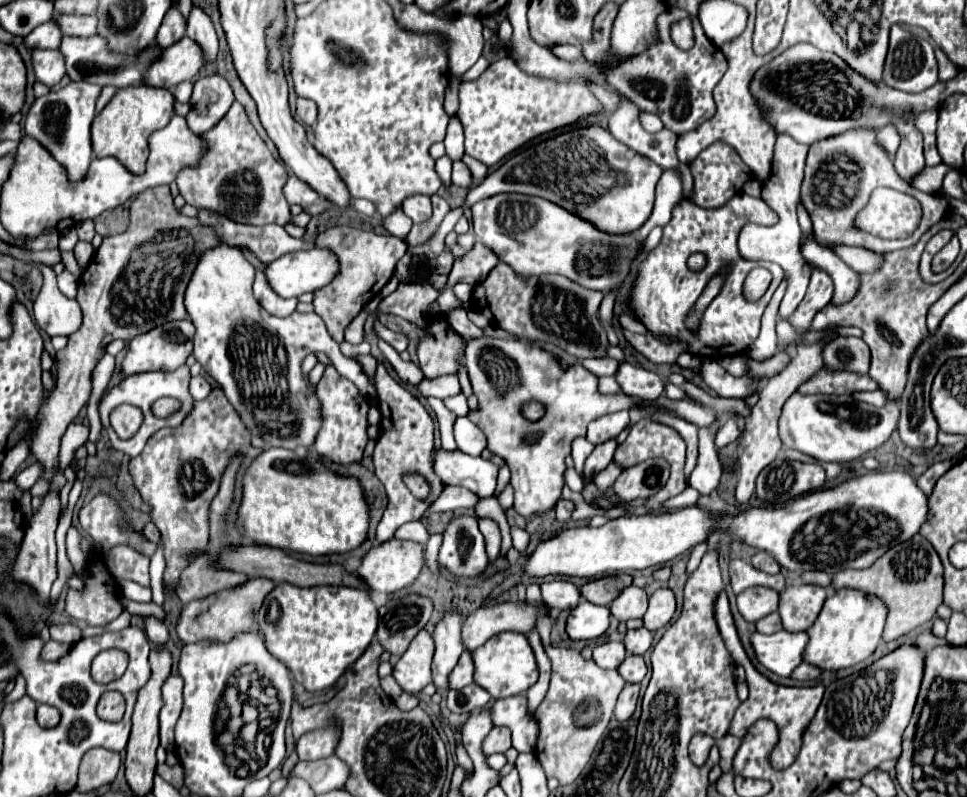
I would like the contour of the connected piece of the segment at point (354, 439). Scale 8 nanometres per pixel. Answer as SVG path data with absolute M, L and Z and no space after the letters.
M326 365L326 371L322 375L322 379L318 381L318 389L316 389L318 401L320 401L320 409L322 409L322 427L316 435L314 441L314 449L336 463L352 463L352 461L360 461L362 459L362 451L366 447L368 435L366 435L366 415L368 415L368 399L362 397L358 393L358 389L346 379L342 377L334 365Z

